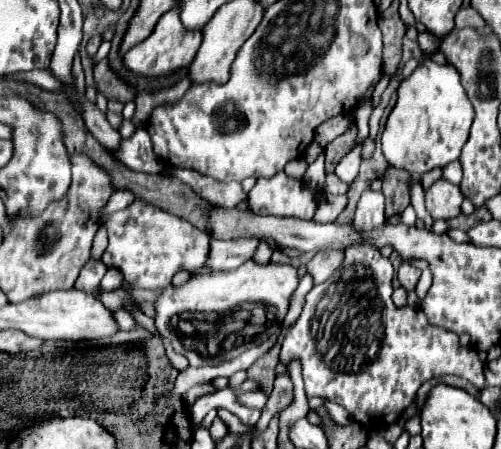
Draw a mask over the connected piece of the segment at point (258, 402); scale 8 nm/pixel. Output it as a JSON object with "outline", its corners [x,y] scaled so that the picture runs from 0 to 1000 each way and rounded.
{"outline":[[[523,869],[491,873],[491,878],[483,878],[475,891],[479,891],[479,900],[487,900],[487,904],[499,904],[499,909],[515,909],[515,913],[523,913],[523,909],[531,904],[531,891],[535,891],[535,882],[523,882],[523,878],[527,878]]]}

